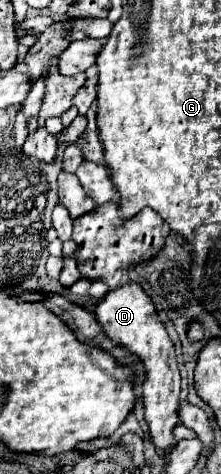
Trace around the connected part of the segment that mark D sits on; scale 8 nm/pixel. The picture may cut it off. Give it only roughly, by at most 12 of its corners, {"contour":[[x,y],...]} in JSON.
{"contour":[[140,285],[96,305],[104,333],[144,363],[156,451],[176,447],[180,371]]}

